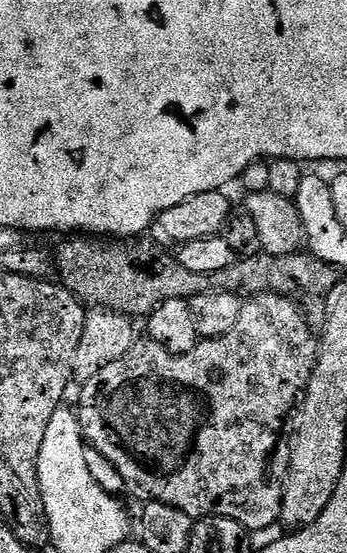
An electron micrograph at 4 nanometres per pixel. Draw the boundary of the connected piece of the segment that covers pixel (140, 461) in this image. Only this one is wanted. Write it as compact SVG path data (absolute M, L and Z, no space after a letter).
M254 296L246 299L241 305L241 313L231 326L227 334L223 334L214 340L201 340L190 352L183 353L182 356L175 356L172 352L160 348L151 339L142 339L143 342L134 343L123 358L103 366L99 374L92 376L90 380L84 381L81 392L81 408L76 409L77 419L81 421L81 431L84 439L93 443L93 448L125 479L125 484L133 492L138 492L141 496L149 496L150 501L166 504L180 512L186 512L188 516L194 518L204 518L206 516L222 516L231 518L239 522L250 533L261 532L264 528L269 528L274 523L278 523L281 510L281 488L271 485L265 481L265 475L269 472L269 455L277 448L277 435L281 432L281 427L286 427L287 417L294 411L299 397L304 393L305 386L313 373L315 363L315 340L309 337L309 328L305 325L303 317L297 313L298 308L292 301L282 296Z

